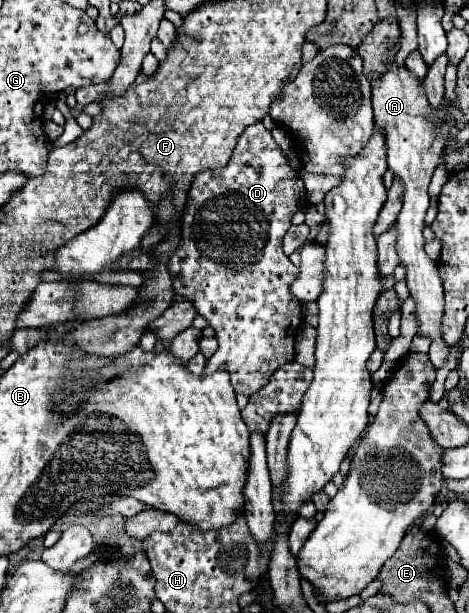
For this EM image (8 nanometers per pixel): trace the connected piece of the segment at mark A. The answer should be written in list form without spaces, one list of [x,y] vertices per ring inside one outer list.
[[[396,44],[388,52],[388,60],[392,68],[372,84],[372,106],[374,106],[374,120],[378,128],[386,132],[386,146],[388,146],[388,170],[404,184],[404,206],[398,214],[394,224],[396,228],[396,252],[400,258],[400,266],[406,268],[406,284],[410,290],[410,298],[416,304],[416,320],[418,320],[418,336],[426,336],[432,340],[430,344],[430,362],[434,368],[442,368],[450,356],[452,346],[444,344],[442,338],[442,316],[444,316],[444,292],[442,280],[438,274],[438,262],[434,262],[424,252],[424,216],[428,210],[428,184],[434,174],[434,168],[440,164],[444,142],[448,136],[446,126],[432,124],[430,118],[430,104],[422,90],[422,82],[416,80],[412,72],[394,64],[394,56],[400,44]]]

